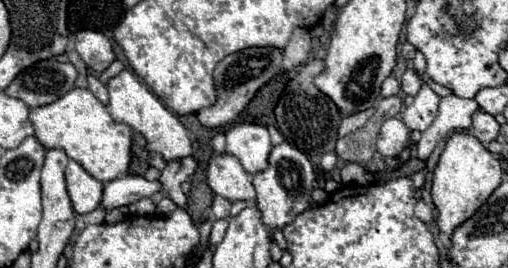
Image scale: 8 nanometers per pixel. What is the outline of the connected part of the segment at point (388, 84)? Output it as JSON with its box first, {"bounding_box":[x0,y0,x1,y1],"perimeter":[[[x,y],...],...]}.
{"bounding_box":[380,76,400,98],"perimeter":[[[388,76],[382,86],[380,86],[380,98],[388,98],[388,96],[398,96],[400,94],[400,84],[394,76]]]}

